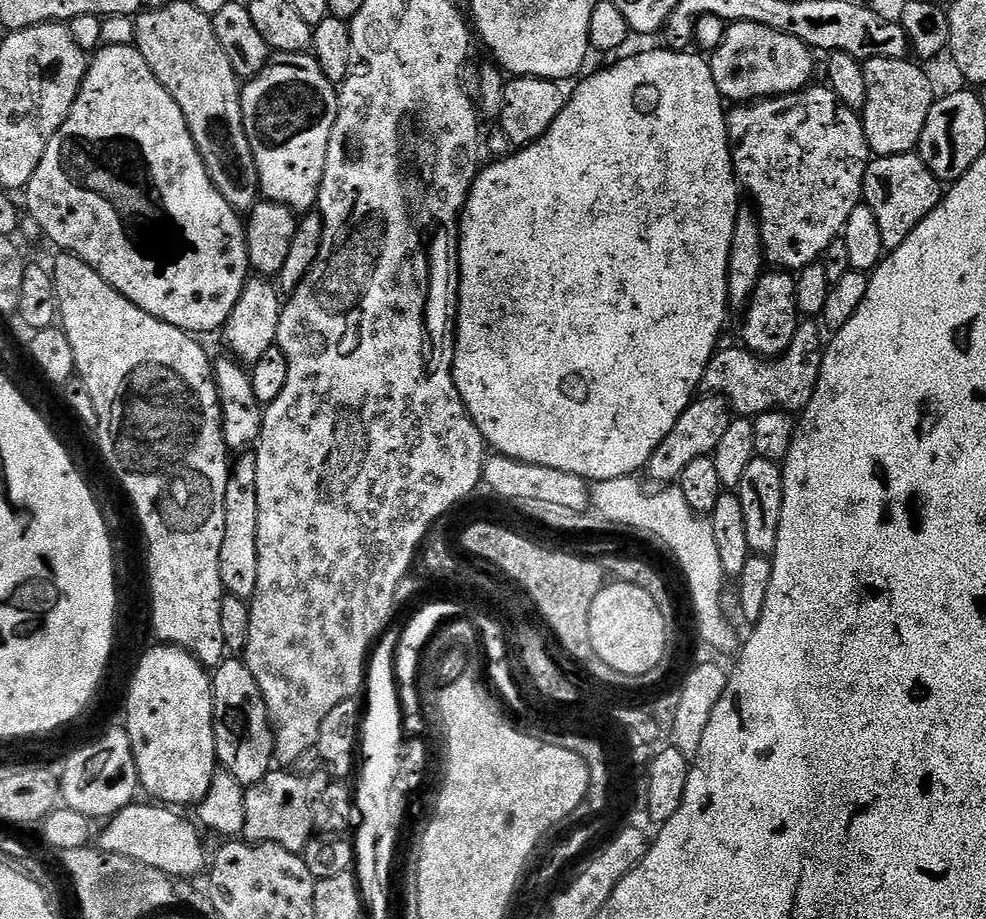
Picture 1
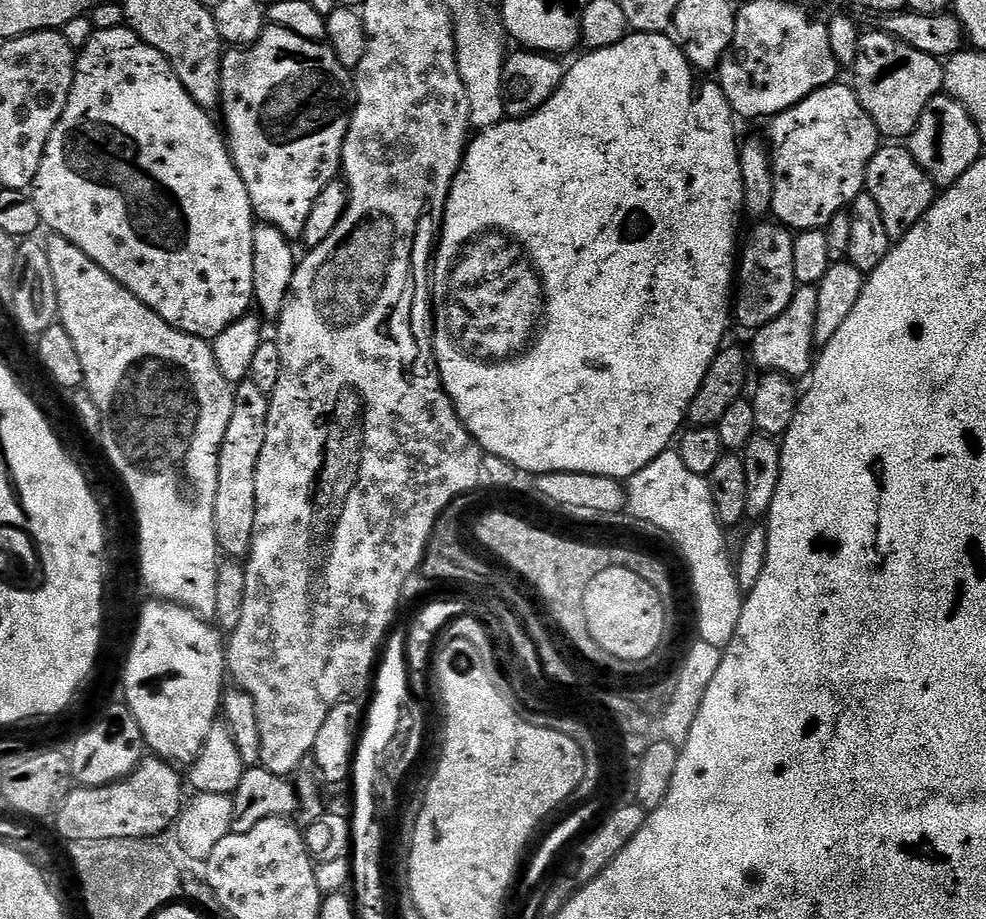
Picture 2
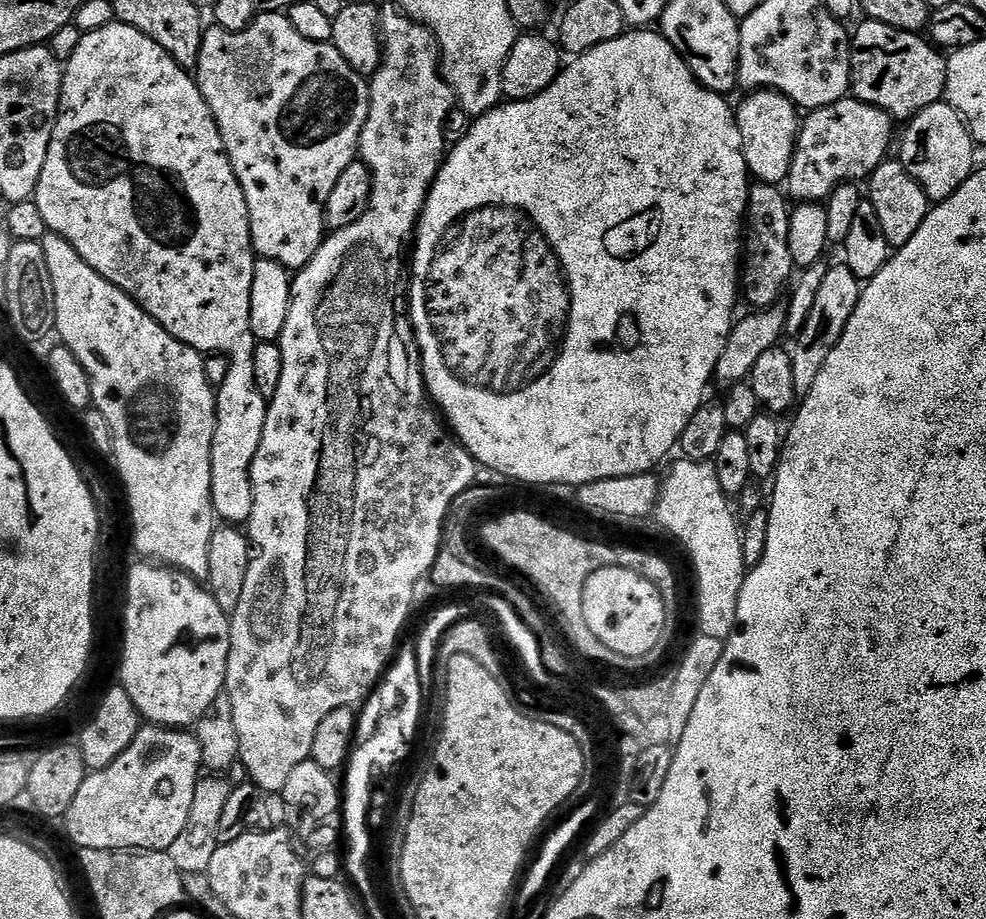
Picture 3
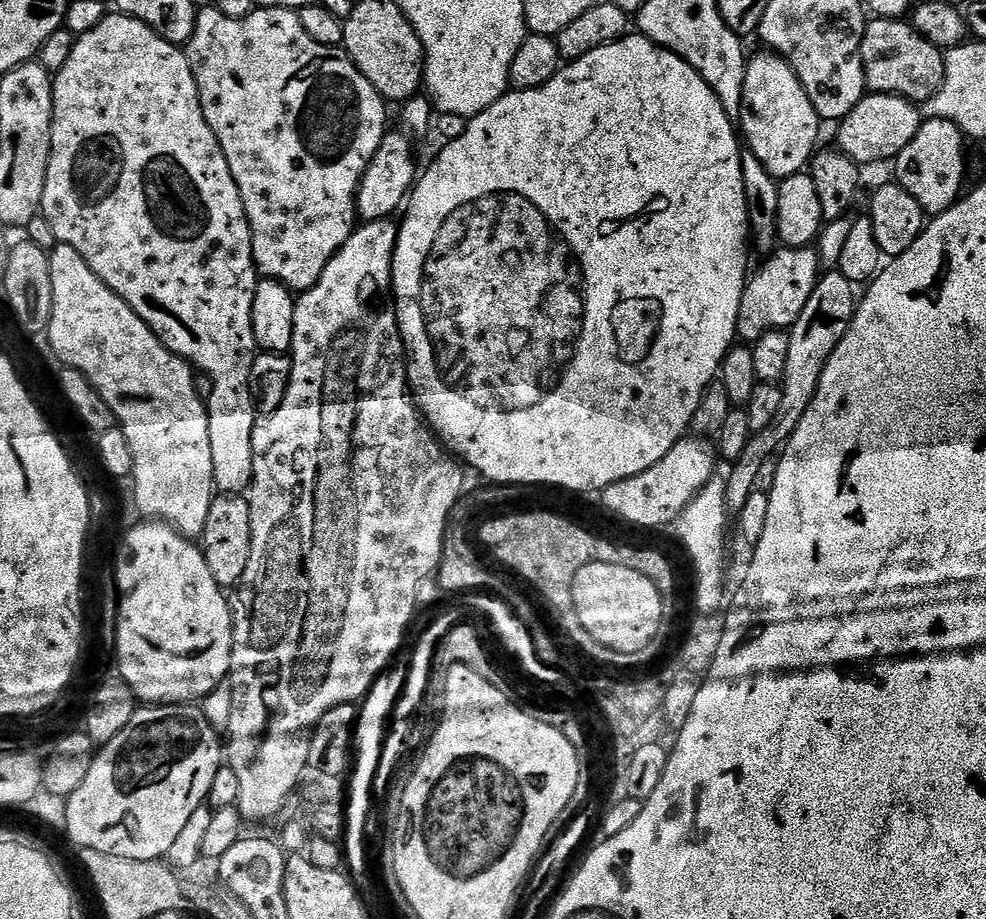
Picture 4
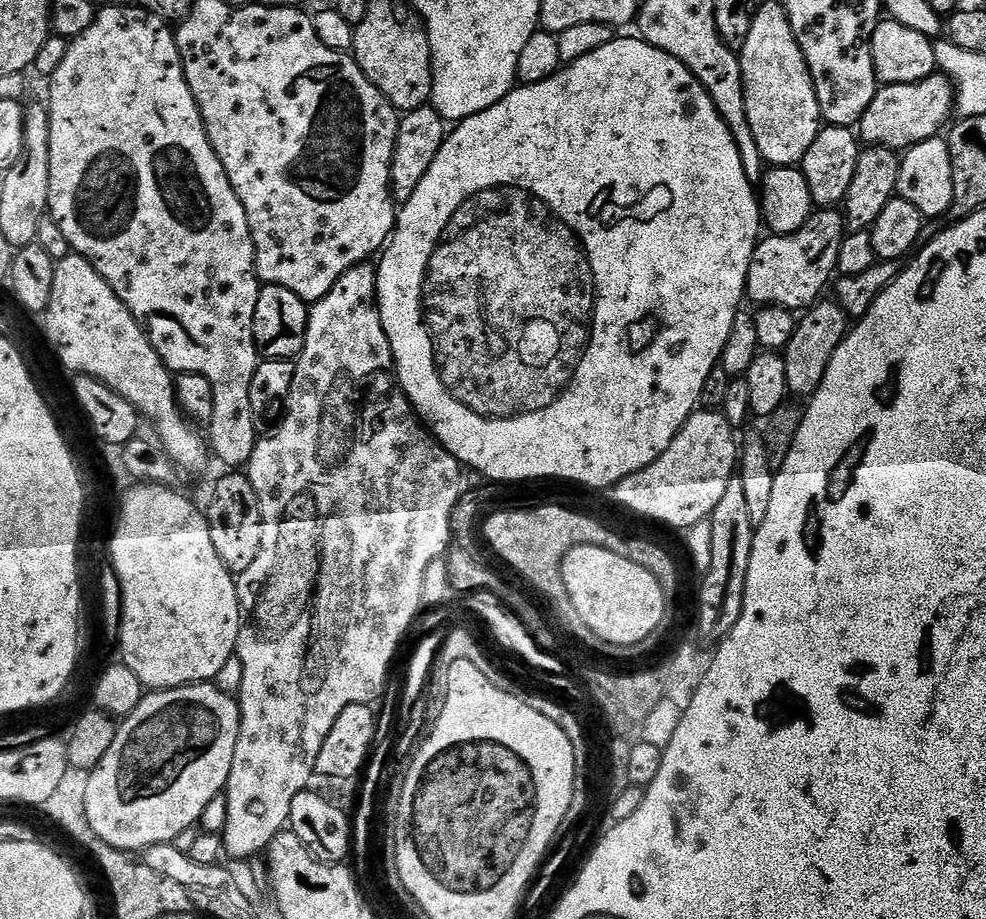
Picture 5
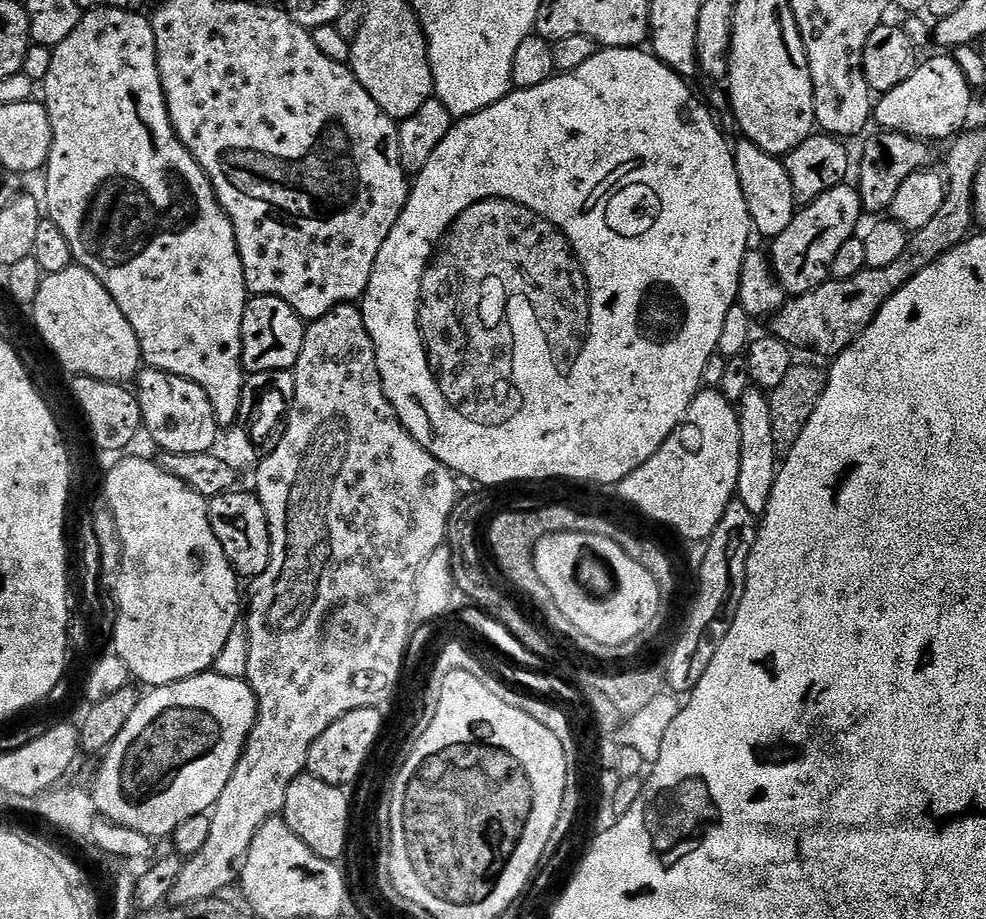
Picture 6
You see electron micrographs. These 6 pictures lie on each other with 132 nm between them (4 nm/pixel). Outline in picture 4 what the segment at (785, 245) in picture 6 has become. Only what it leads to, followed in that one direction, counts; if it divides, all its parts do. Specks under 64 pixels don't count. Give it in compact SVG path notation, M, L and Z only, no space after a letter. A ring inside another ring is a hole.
M780 246L765 260L768 261L756 273L755 271L751 273L742 294L736 334L744 342L760 340L768 332L791 329L802 314L806 302L810 302L810 294L814 294L814 286L822 275L820 253L812 246L806 248Z

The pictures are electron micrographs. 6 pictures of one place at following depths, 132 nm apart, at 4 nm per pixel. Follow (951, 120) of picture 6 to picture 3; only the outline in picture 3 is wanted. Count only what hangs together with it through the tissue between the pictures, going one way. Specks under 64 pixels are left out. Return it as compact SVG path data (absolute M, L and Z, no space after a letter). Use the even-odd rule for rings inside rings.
M855 98L809 111L796 138L796 153L786 181L787 195L796 202L824 202L839 184L860 182L871 176L889 155L892 127L894 121L888 113Z

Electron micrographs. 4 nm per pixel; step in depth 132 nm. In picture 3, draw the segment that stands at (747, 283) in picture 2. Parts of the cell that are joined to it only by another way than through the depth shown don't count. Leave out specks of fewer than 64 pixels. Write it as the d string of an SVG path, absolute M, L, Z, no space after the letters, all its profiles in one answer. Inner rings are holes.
M759 182L749 187L746 235L742 240L742 296L753 304L753 309L779 305L784 287L786 292L793 279L794 265L790 254L791 217L790 200L783 187Z

